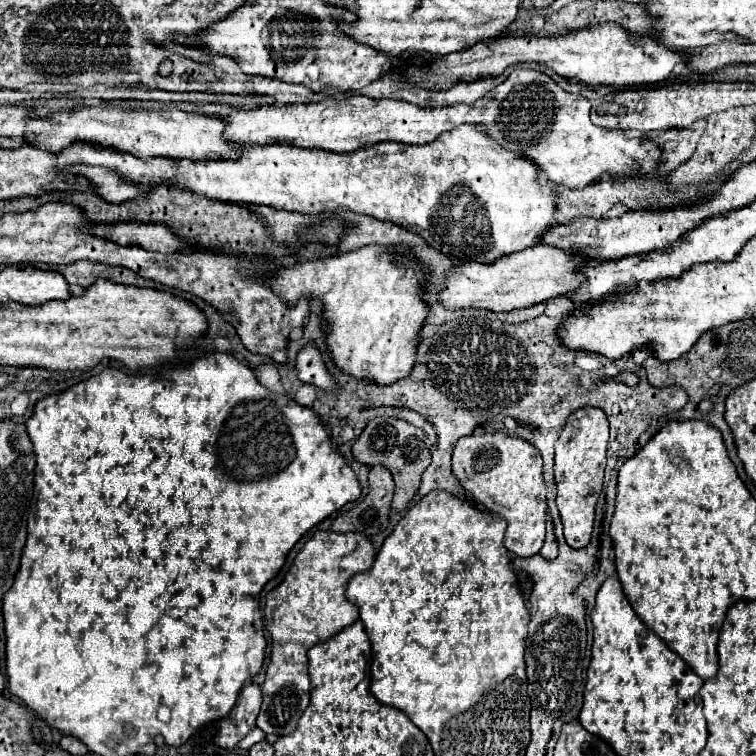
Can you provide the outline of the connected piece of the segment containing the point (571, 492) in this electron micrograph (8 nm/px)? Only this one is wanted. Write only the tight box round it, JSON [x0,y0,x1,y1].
[554,408,608,550]

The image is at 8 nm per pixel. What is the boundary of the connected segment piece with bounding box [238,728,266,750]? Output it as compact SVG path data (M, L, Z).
M254 728L240 744L238 744L238 748L242 748L242 750L248 750L250 746L254 746L256 742L262 742L262 740L266 740L266 734L260 730L260 728Z

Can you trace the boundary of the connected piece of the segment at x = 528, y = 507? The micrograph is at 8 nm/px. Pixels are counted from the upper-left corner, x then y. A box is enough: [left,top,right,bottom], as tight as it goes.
[452,432,546,558]

